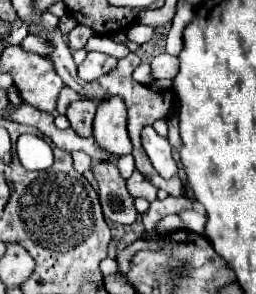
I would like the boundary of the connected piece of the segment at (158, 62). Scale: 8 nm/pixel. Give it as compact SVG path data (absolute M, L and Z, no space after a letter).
M161 53L157 55L153 61L151 61L151 75L153 79L173 79L179 71L179 59L177 57L171 57L167 53Z

